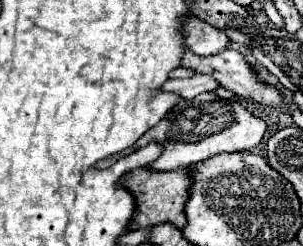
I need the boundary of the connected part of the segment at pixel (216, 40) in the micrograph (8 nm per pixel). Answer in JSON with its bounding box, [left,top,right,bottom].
[185,17,231,55]

